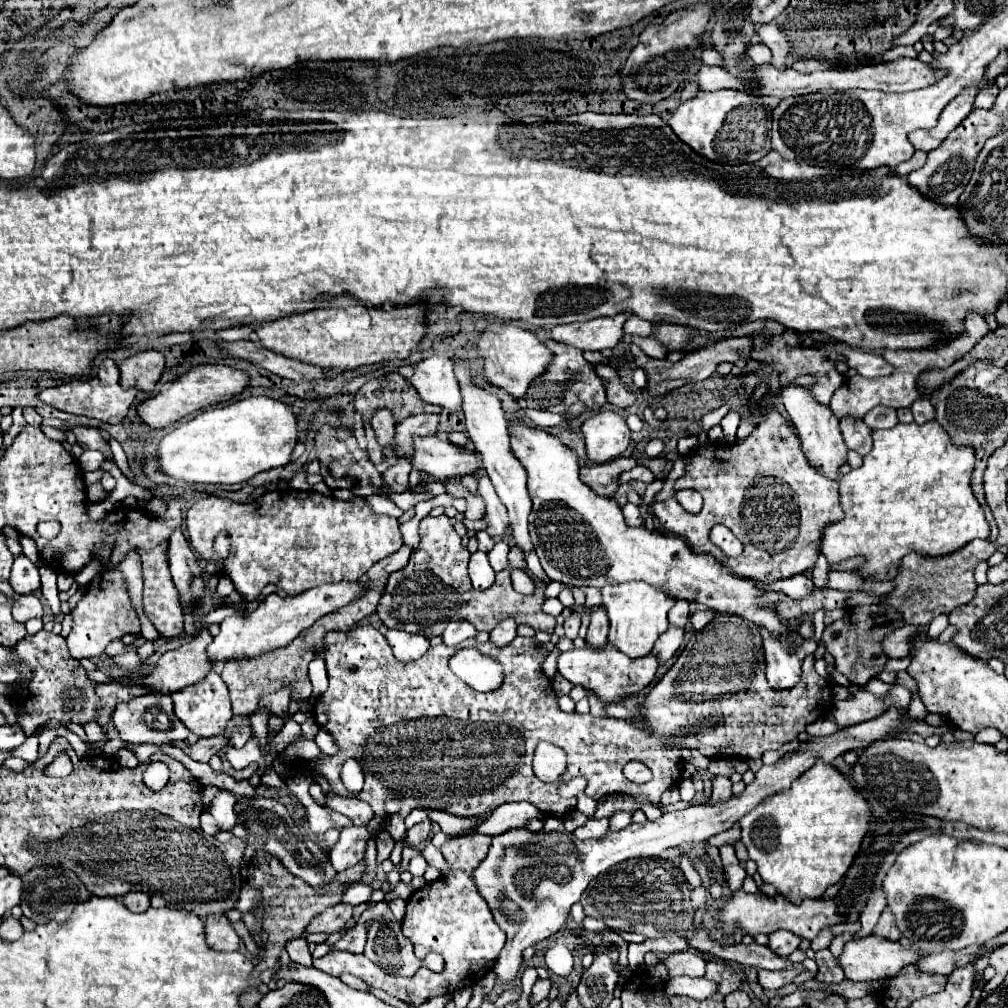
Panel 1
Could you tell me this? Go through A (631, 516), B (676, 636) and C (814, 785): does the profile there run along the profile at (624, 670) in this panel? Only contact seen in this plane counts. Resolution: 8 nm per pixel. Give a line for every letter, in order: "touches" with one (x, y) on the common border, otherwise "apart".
A: apart
B: touches (655, 658)
C: apart

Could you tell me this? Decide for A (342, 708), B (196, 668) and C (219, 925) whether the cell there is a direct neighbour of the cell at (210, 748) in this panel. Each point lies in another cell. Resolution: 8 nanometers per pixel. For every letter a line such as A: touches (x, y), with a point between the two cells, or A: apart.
A: apart
B: apart
C: apart

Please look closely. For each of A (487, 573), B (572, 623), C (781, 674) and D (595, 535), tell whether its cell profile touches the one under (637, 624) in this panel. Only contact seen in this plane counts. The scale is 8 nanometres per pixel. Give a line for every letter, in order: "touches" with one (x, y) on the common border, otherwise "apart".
A: apart
B: apart
C: apart
D: touches (645, 583)

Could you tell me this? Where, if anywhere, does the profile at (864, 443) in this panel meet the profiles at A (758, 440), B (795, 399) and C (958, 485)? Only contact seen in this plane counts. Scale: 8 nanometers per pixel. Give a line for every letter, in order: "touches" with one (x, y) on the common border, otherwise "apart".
A: apart
B: touches (842, 436)
C: touches (872, 444)

